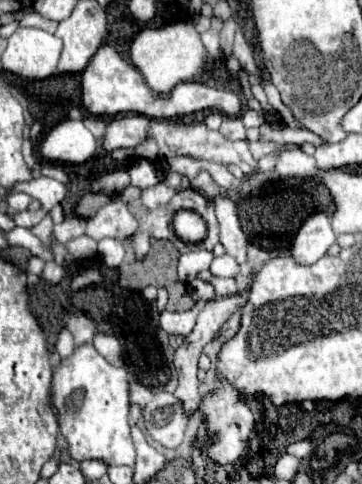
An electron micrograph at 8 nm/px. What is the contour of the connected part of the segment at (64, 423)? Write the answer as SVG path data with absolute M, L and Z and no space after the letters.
M92 345L76 347L74 353L64 359L54 377L52 377L52 407L58 415L60 431L68 441L68 453L76 461L86 459L100 459L106 465L130 465L136 463L136 449L130 435L128 425L128 409L130 409L129 381L125 367L114 367L110 365Z

